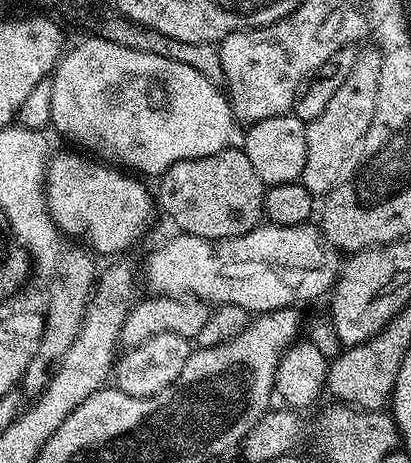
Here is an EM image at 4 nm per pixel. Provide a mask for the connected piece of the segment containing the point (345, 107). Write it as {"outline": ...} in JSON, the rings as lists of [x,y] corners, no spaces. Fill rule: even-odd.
{"outline":[[[359,51],[356,63],[350,68],[350,76],[342,83],[342,88],[334,92],[330,104],[326,104],[326,112],[307,123],[306,168],[302,168],[300,181],[313,196],[327,196],[357,161],[360,148],[364,145],[364,137],[370,128],[370,120],[374,120],[374,108],[378,104],[381,61],[381,51]]]}

